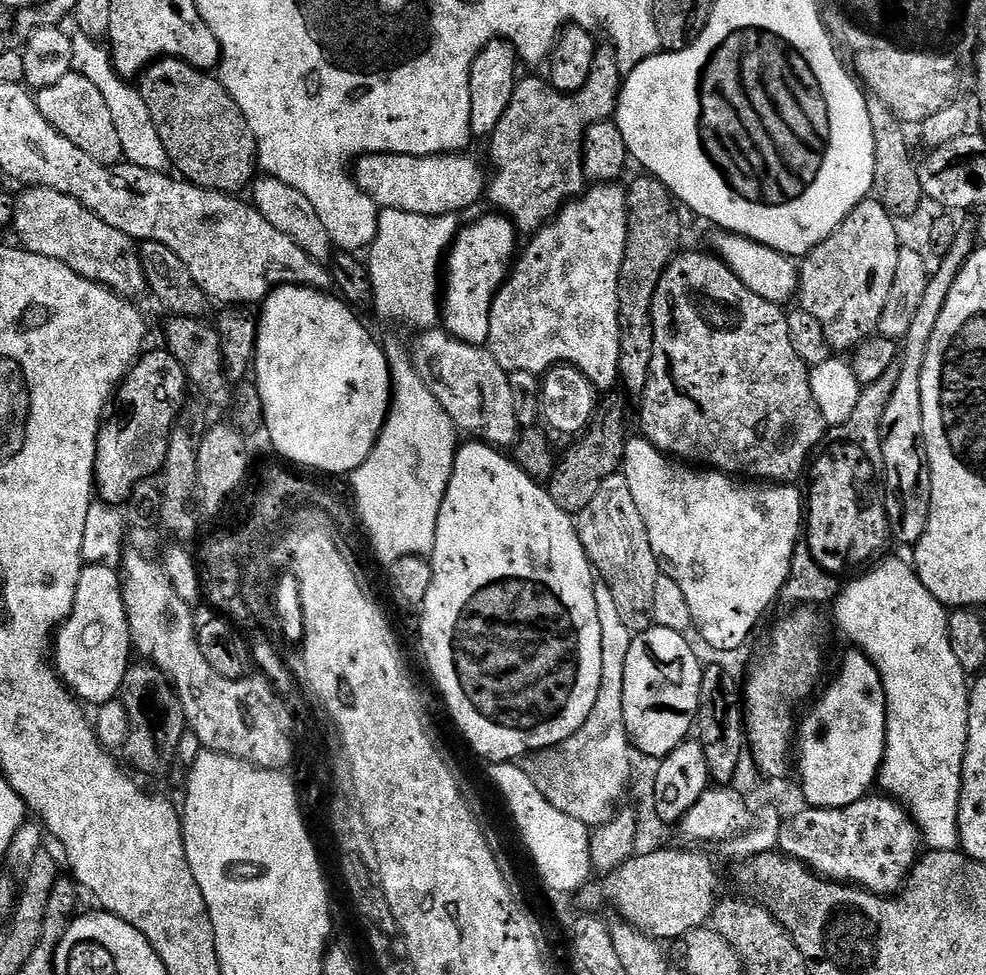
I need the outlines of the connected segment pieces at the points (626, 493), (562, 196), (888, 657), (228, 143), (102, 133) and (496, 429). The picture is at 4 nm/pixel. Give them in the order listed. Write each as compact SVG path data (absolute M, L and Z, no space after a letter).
M623 474L606 478L598 494L594 494L592 504L578 513L575 522L593 569L610 586L610 594L614 594L614 602L618 602L628 629L635 634L653 627L654 590L662 575L662 565L650 546L646 522L642 522L634 494L630 494L630 482L626 482Z
M611 46L601 47L596 54L590 78L586 86L575 94L565 94L552 87L547 79L539 80L536 76L528 76L519 81L512 95L510 106L506 106L506 114L502 114L502 122L492 131L492 164L496 173L491 173L490 183L486 188L486 196L493 209L511 217L521 233L535 234L553 219L568 203L575 200L586 188L586 177L583 167L577 166L582 160L582 141L591 124L603 120L612 120L616 115L616 107L620 104L622 73L616 61L616 50Z
M881 559L875 566L869 567L865 576L860 576L857 580L852 580L848 585L839 589L836 600L836 624L852 640L857 640L859 649L869 656L872 664L880 672L880 677L886 690L886 702L888 703L888 717L886 718L886 746L884 747L884 761L880 764L880 774L878 784L885 793L899 800L919 825L922 840L931 851L934 852L954 852L960 848L960 827L958 826L958 806L960 805L960 791L962 790L962 766L964 765L964 755L968 745L968 698L970 695L970 680L958 662L958 657L954 654L954 646L951 642L951 634L948 632L949 609L926 590L926 586L920 580L915 567L904 560L884 560Z
M175 58L159 59L143 73L144 85L139 85L139 91L144 96L153 118L168 148L174 168L183 179L196 184L199 188L209 188L215 192L240 194L253 183L258 172L258 145L256 135L248 124L243 110L236 105L236 99L215 75L207 71L193 68L185 60Z
M62 78L60 82L35 93L38 110L56 129L74 146L78 146L90 158L94 158L99 164L105 166L116 166L121 163L124 155L122 142L119 141L118 126L115 125L114 115L110 112L106 98L98 86L92 88L90 78L82 80L67 80Z
M443 327L429 328L419 333L416 345L412 344L410 351L415 359L417 371L432 392L440 400L446 412L450 414L461 433L473 432L473 437L483 443L493 445L501 450L508 450L520 439L522 431L522 416L516 413L516 392L512 389L513 377L504 371L503 366L494 359L487 347L467 344L445 331Z

